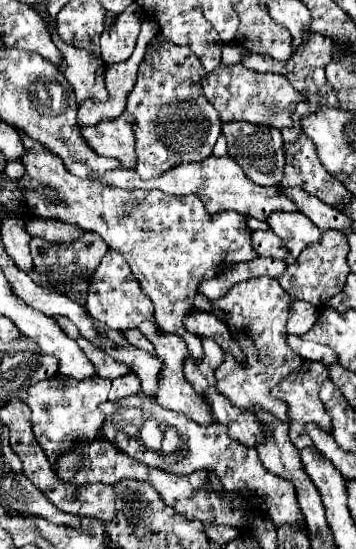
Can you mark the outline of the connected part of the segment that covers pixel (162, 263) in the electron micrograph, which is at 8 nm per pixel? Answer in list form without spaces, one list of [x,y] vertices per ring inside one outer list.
[[[23,135],[23,143],[27,143],[27,155],[21,159],[25,175],[59,191],[59,203],[47,203],[39,191],[27,193],[27,209],[33,215],[55,217],[63,219],[65,223],[75,223],[81,229],[97,231],[111,249],[117,249],[125,255],[133,277],[155,305],[153,317],[157,327],[161,331],[179,333],[193,357],[203,355],[199,337],[191,335],[183,327],[183,315],[187,315],[187,307],[193,301],[201,281],[213,279],[219,275],[219,271],[231,267],[231,263],[259,257],[253,247],[255,231],[249,229],[247,219],[237,211],[209,215],[195,195],[175,197],[155,189],[127,191],[79,179],[63,167],[59,157],[45,151],[45,147],[33,139],[27,139],[27,135]]]

